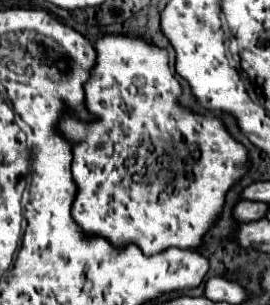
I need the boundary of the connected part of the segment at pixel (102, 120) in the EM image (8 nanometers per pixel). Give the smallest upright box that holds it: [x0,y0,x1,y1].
[61,36,247,254]

